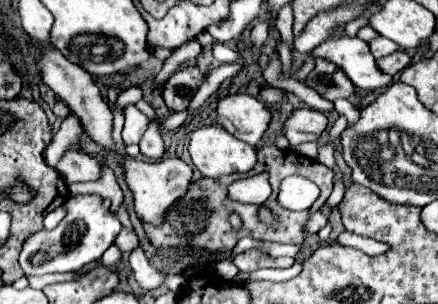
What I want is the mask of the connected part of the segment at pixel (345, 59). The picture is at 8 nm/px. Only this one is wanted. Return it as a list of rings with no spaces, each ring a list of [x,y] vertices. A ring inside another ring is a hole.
[[[358,36],[329,39],[317,46],[311,55],[328,58],[338,64],[338,68],[342,68],[360,90],[384,90],[392,84],[392,76],[376,66],[368,44]]]

